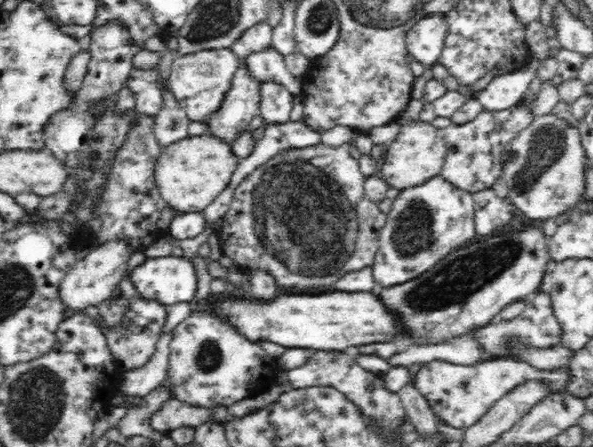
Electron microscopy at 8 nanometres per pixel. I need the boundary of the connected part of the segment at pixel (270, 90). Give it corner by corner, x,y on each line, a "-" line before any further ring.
273,82
260,86
261,100
259,114
267,125
275,126
290,122
294,94
287,88

